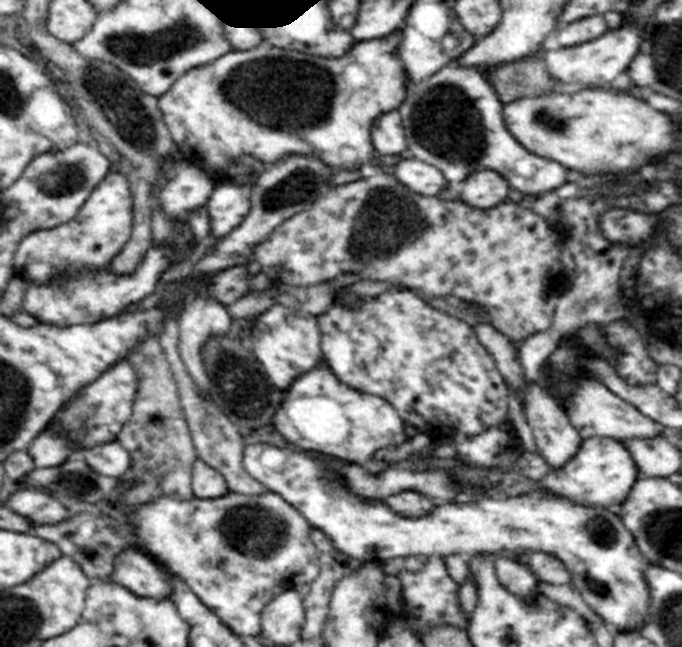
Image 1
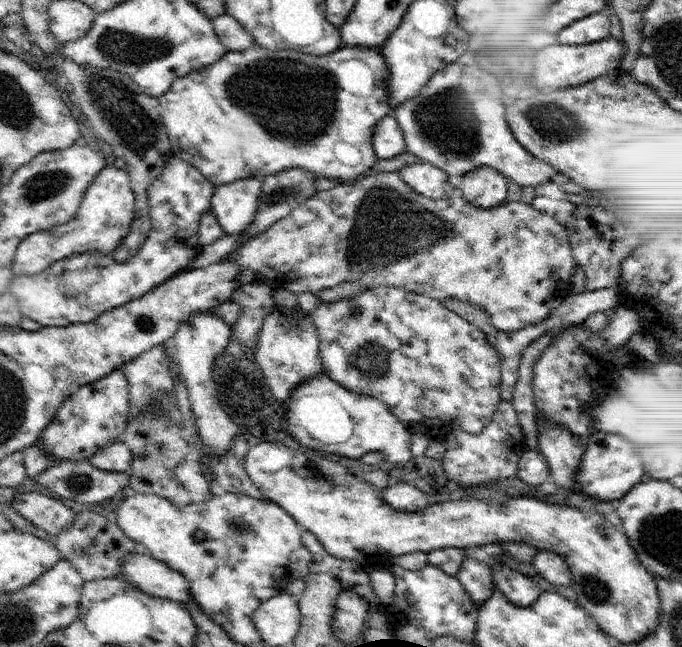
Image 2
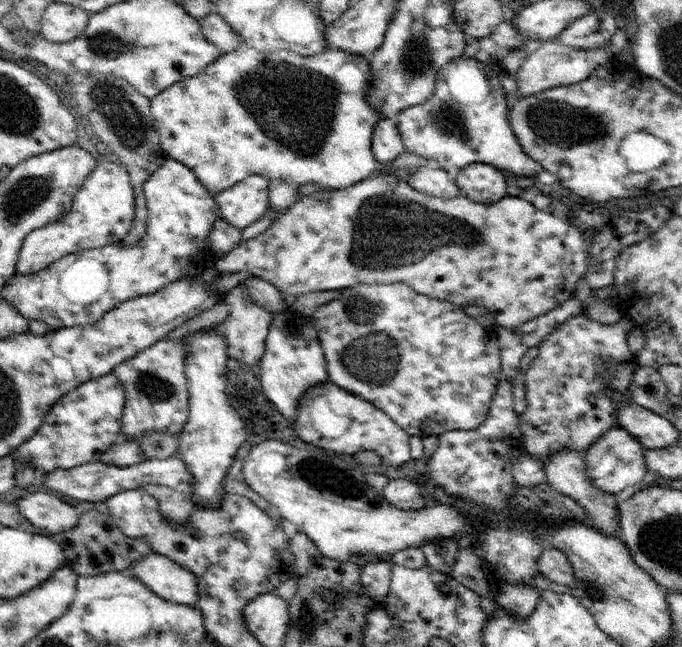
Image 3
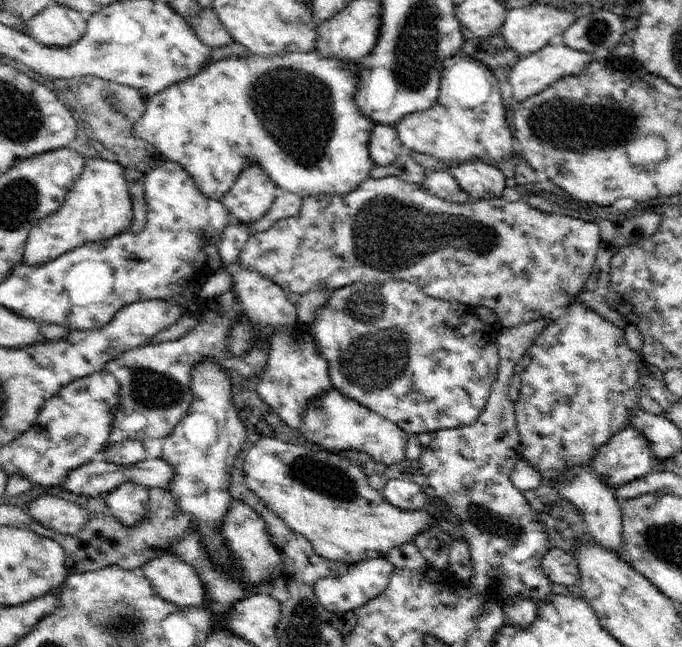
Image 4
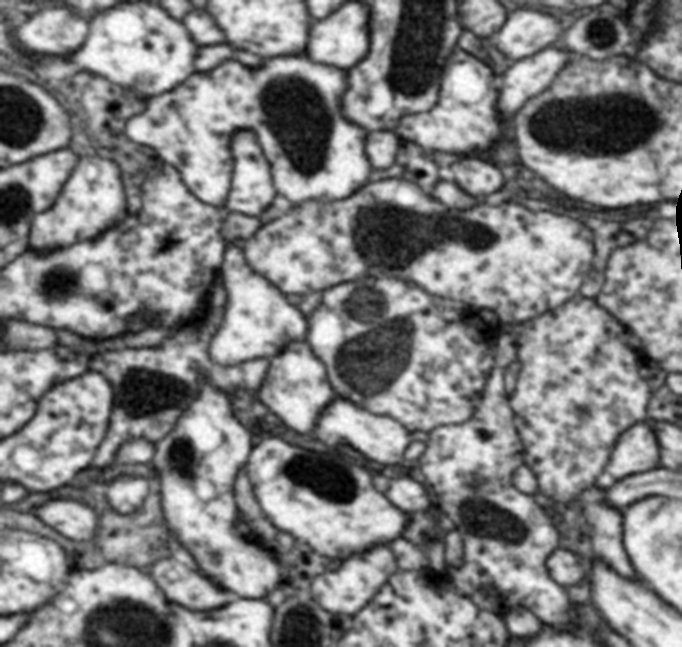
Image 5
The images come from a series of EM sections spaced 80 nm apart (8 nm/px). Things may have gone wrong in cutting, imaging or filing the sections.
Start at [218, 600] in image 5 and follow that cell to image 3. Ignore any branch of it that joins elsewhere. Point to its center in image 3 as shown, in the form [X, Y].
[163, 576]

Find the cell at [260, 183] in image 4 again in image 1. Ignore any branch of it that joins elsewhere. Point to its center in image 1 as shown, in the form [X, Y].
[228, 206]

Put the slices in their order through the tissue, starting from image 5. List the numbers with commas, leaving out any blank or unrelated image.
5, 4, 3, 2, 1

